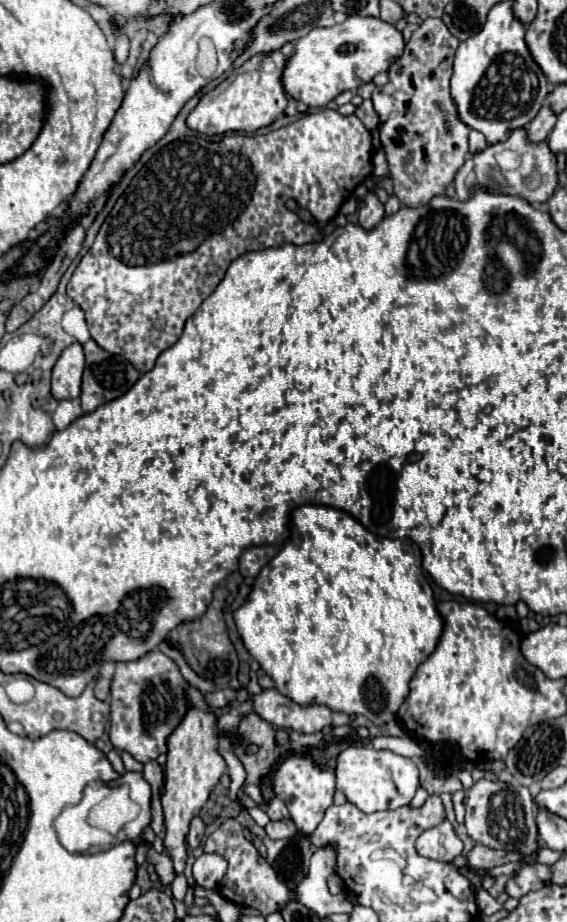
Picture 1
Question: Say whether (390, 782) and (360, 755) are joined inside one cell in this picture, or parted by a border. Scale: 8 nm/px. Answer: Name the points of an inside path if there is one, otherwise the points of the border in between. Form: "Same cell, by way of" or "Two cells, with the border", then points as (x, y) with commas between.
Same cell, by way of (375, 773)

